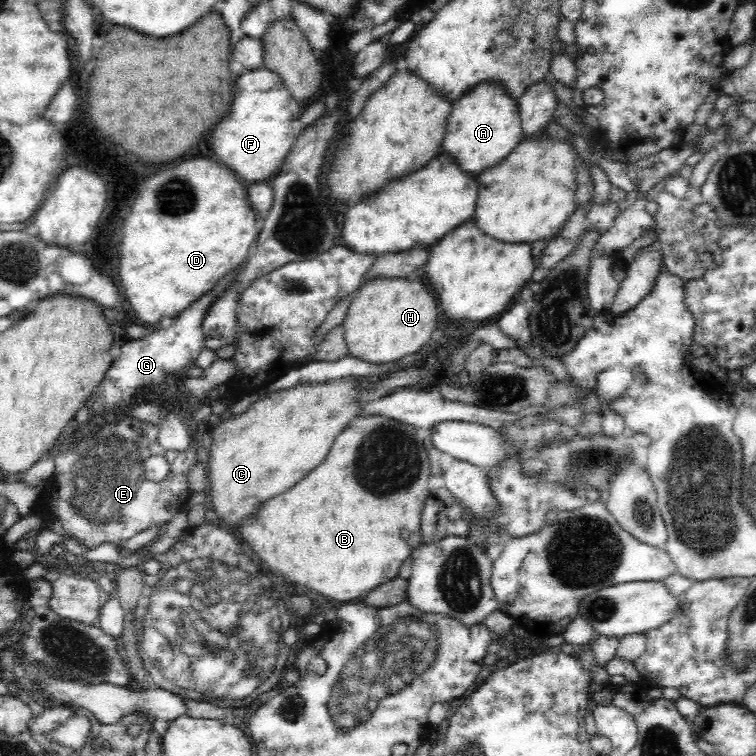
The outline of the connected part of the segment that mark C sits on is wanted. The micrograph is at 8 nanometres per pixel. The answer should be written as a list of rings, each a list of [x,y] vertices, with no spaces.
[[[352,376],[324,382],[298,382],[292,388],[262,391],[256,402],[253,402],[241,414],[231,415],[222,422],[209,443],[211,457],[209,458],[209,475],[212,504],[219,515],[219,521],[227,524],[242,522],[250,516],[264,500],[280,494],[282,490],[292,488],[301,478],[304,478],[316,465],[328,456],[328,452],[341,432],[348,427],[352,420],[360,414],[363,402],[360,400],[362,387],[360,381]]]

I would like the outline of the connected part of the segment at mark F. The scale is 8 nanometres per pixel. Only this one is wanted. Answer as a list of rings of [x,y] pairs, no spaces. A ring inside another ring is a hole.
[[[242,38],[236,46],[232,48],[234,60],[238,61],[245,68],[245,73],[236,77],[236,88],[234,88],[234,100],[228,116],[214,126],[212,130],[212,148],[218,156],[220,162],[224,162],[232,172],[242,176],[244,180],[250,182],[266,182],[272,180],[279,174],[288,152],[296,142],[299,134],[292,129],[292,113],[290,110],[291,96],[284,87],[282,80],[274,72],[270,72],[264,67],[263,42],[254,38]]]

